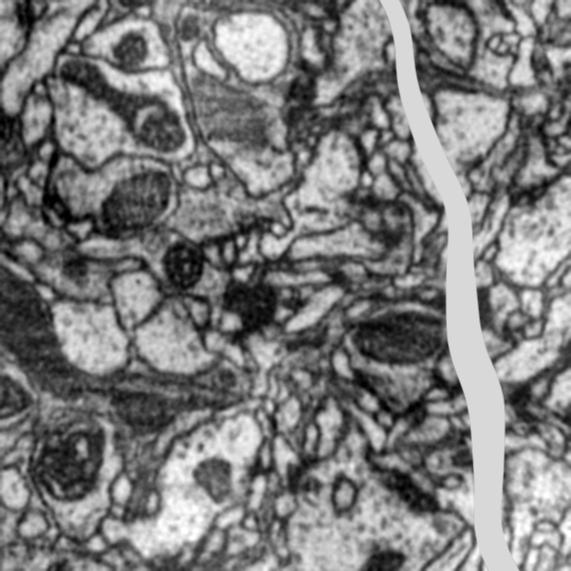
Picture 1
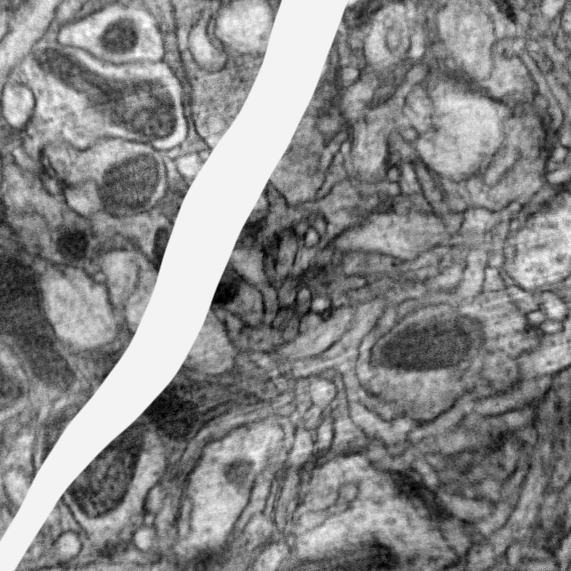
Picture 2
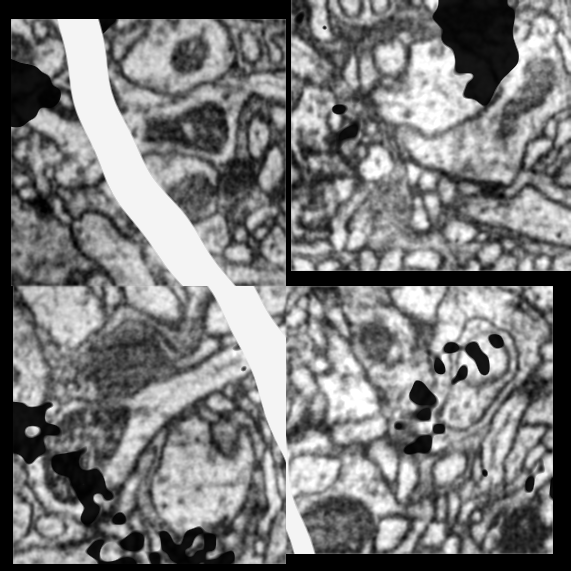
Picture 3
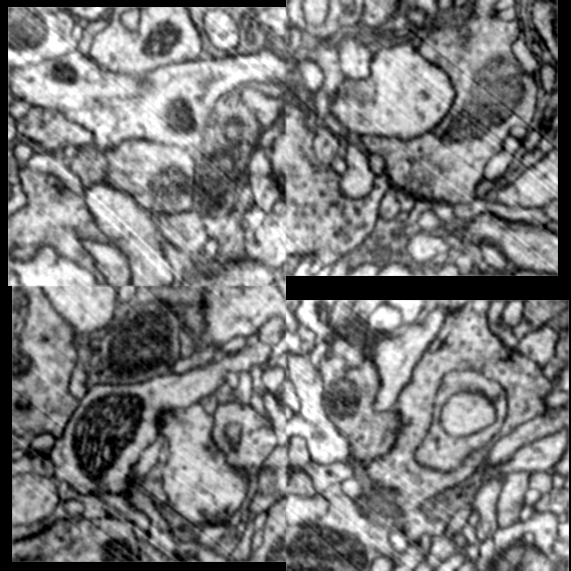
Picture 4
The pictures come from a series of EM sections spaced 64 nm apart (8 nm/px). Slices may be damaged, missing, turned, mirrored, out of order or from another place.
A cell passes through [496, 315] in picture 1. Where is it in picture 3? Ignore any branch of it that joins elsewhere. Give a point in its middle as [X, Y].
[568, 264]

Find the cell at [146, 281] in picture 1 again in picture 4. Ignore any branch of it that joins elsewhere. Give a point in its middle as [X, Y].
[113, 264]

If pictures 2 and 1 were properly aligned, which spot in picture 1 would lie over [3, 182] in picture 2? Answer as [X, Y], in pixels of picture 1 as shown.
[4, 210]

